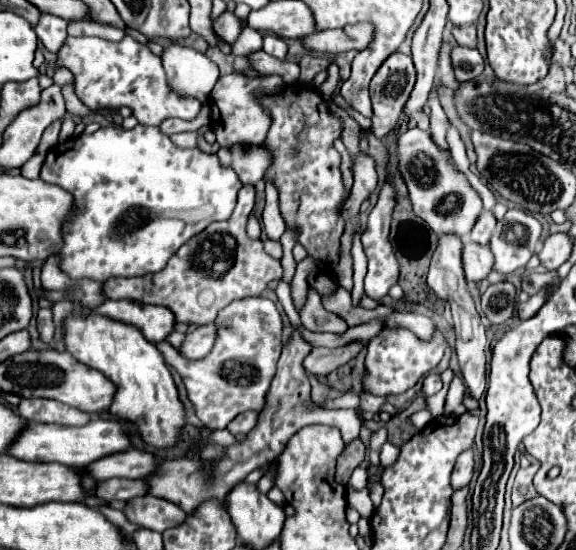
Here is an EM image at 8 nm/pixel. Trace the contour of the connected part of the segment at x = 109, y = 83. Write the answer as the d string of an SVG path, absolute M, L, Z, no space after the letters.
M125 34L125 38L119 42L97 36L67 38L63 48L59 50L57 64L63 64L73 72L77 98L91 110L129 106L139 124L145 126L159 126L165 118L173 116L191 120L201 110L201 102L193 96L175 96L175 92L171 92L159 56L137 42L131 34Z

